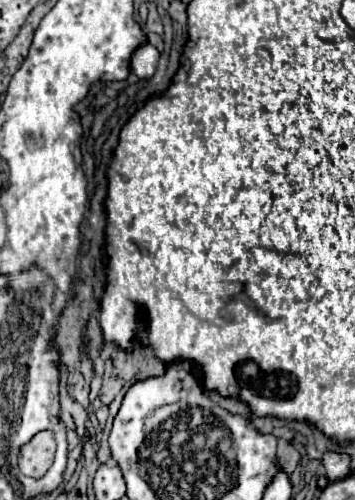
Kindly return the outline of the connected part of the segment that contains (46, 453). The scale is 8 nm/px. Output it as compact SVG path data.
M39 431L27 445L19 449L17 463L23 475L39 479L51 467L53 455L55 455L53 431Z

